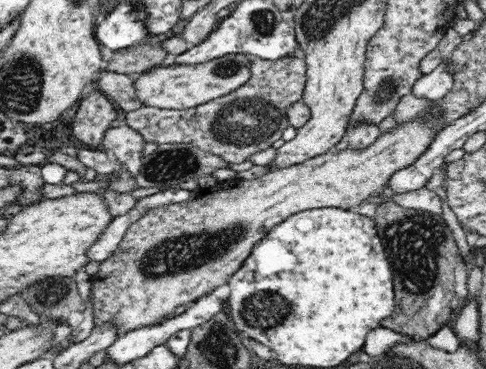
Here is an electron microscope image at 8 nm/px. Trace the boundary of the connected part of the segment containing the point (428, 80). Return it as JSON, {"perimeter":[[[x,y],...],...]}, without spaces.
{"perimeter":[[[444,59],[434,71],[420,76],[412,86],[411,94],[434,102],[441,100],[451,90],[454,83],[452,74],[445,67],[448,61]]]}

